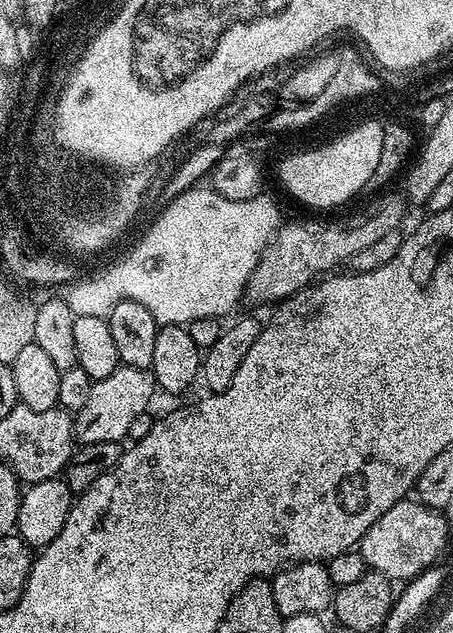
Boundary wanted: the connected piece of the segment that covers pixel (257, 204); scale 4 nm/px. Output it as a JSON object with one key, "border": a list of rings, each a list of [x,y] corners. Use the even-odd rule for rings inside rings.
{"border":[[[196,184],[190,187],[189,190],[182,192],[182,194],[172,195],[168,199],[170,202],[162,208],[161,215],[146,228],[145,235],[126,252],[125,258],[119,259],[114,266],[107,267],[102,274],[97,274],[94,278],[85,278],[82,282],[74,281],[69,287],[74,286],[69,291],[64,291],[63,297],[65,303],[71,308],[74,316],[99,316],[103,318],[111,312],[111,308],[115,308],[115,304],[119,304],[123,300],[135,300],[139,304],[143,304],[143,308],[147,308],[147,312],[151,312],[151,316],[155,316],[158,327],[188,327],[189,323],[195,320],[203,320],[204,318],[220,319],[222,317],[221,314],[231,313],[236,308],[237,301],[243,298],[243,295],[246,293],[246,287],[249,285],[249,280],[253,275],[253,269],[256,268],[261,254],[283,225],[281,210],[277,207],[276,200],[268,198],[267,194],[265,192],[256,194],[251,200],[227,200],[227,196],[215,192],[208,185]]]}

